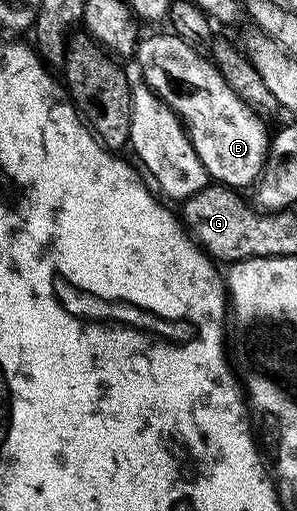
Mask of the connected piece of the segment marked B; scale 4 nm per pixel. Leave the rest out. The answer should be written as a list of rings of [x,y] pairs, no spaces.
[[[170,30],[158,32],[155,36],[145,36],[139,39],[136,49],[136,61],[142,67],[141,79],[178,115],[209,179],[235,190],[244,190],[244,187],[253,185],[262,173],[266,153],[270,150],[272,132],[266,129],[266,120],[237,96],[210,56],[201,56],[189,44],[187,37],[178,37]]]

